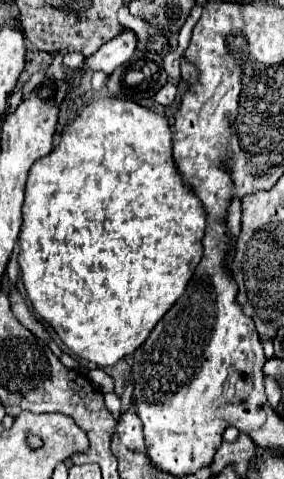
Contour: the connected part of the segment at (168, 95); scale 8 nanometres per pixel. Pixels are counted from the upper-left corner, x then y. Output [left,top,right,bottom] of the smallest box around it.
[155,83,177,105]

